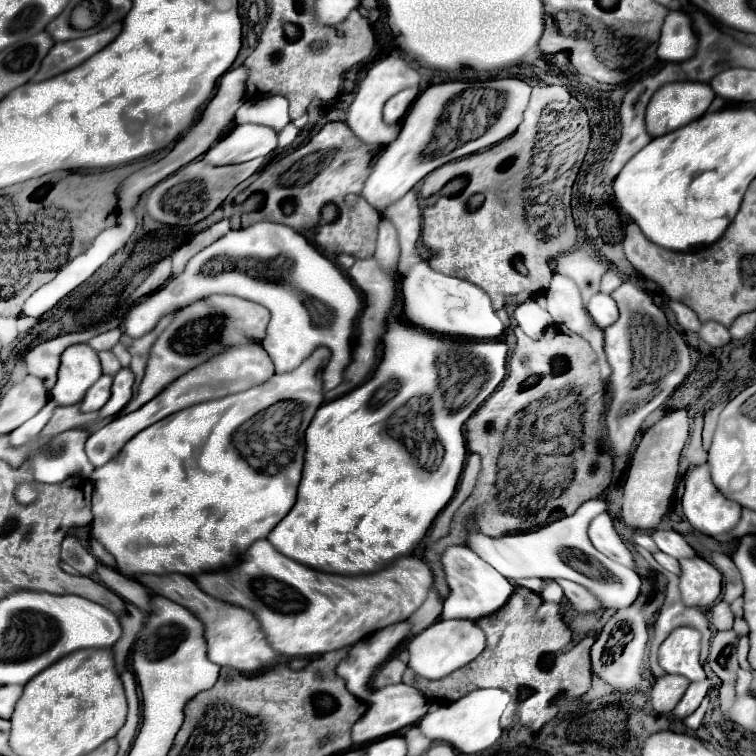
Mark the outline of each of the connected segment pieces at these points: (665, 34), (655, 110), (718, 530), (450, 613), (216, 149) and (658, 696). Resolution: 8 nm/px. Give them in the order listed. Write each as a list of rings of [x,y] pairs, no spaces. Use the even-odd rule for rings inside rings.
[[[670,11],[660,35],[658,57],[670,63],[682,63],[696,53],[698,39],[692,31],[692,21],[684,11]]]
[[[678,81],[678,83],[666,83],[662,85],[662,89],[658,89],[658,93],[654,93],[654,97],[650,99],[648,111],[646,111],[646,127],[648,133],[652,137],[660,137],[664,133],[670,133],[674,129],[680,129],[696,119],[700,119],[706,109],[710,107],[710,103],[714,101],[714,91],[708,83],[700,83],[700,81]]]
[[[708,463],[704,465],[698,465],[694,469],[688,469],[686,475],[684,475],[684,483],[686,483],[686,489],[684,489],[684,495],[682,495],[682,511],[686,515],[686,519],[690,521],[690,525],[698,531],[698,533],[704,533],[704,535],[722,535],[722,533],[728,533],[730,529],[736,527],[738,519],[740,519],[740,505],[722,497],[722,493],[714,487],[712,479],[710,479],[710,467]]]
[[[456,565],[454,567],[454,573],[458,573],[458,577],[452,577],[452,581],[448,581],[448,587],[450,587],[450,595],[444,599],[444,609],[442,609],[442,615],[440,619],[480,619],[480,617],[486,617],[494,611],[498,611],[506,599],[512,595],[514,587],[508,583],[506,577],[502,577],[496,569],[488,567],[486,569],[488,575],[482,571],[468,571],[464,565]]]
[[[236,125],[224,139],[216,141],[204,161],[210,165],[244,163],[264,157],[278,147],[278,133],[266,125]]]
[[[682,675],[658,677],[650,689],[652,709],[660,715],[668,715],[676,707],[676,701],[680,701],[680,697],[688,689],[688,685],[690,685],[690,681]]]

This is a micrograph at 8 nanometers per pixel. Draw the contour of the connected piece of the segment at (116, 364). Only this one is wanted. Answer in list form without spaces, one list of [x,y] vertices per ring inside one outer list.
[[[102,351],[100,359],[102,359],[102,367],[104,367],[106,375],[114,375],[114,373],[118,373],[118,369],[122,369],[120,361],[116,359],[116,355],[112,351]]]

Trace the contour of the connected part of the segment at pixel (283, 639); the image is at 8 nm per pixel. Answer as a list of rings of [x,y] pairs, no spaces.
[[[268,539],[256,541],[244,555],[244,563],[238,565],[234,571],[220,571],[220,573],[202,573],[196,579],[196,585],[214,599],[220,599],[230,605],[238,605],[248,609],[262,625],[266,639],[270,641],[272,649],[284,657],[312,657],[322,655],[328,651],[336,651],[342,647],[352,647],[362,637],[388,627],[392,623],[408,619],[426,599],[432,587],[432,573],[424,565],[422,559],[408,555],[396,559],[392,565],[378,573],[370,575],[330,575],[322,571],[314,571],[298,561],[292,561],[278,553]]]

